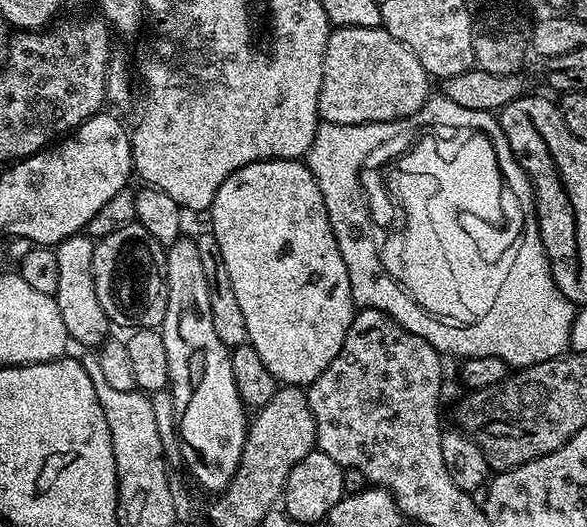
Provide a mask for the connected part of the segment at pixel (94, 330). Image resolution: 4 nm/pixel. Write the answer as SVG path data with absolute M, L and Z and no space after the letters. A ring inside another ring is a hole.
M80 233L67 237L57 244L55 250L59 259L59 289L55 296L59 314L63 316L70 340L82 343L85 349L97 349L111 335L111 324L103 305L99 305L99 293L95 293L95 273L93 272L94 240L88 234Z

